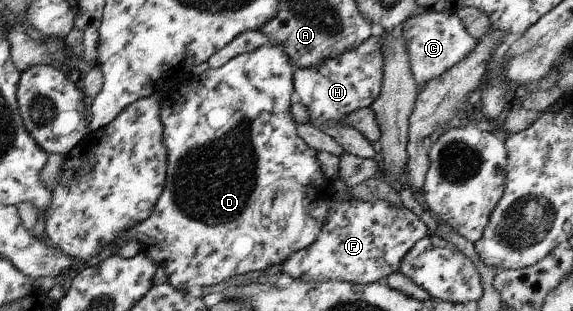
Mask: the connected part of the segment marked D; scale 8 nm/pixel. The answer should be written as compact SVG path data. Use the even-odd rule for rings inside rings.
M267 44L253 52L237 55L219 68L205 70L199 80L187 82L179 86L175 92L162 97L163 122L167 122L166 150L171 150L171 174L166 174L167 190L163 189L162 196L158 198L151 216L134 226L125 236L127 239L137 240L141 253L145 253L158 266L165 268L171 286L178 288L187 286L192 291L198 291L203 286L213 286L231 276L241 276L247 272L257 272L257 270L276 269L290 254L305 249L318 237L335 197L332 182L325 178L319 166L316 150L310 147L296 131L298 124L290 111L295 100L294 72L295 68L285 54L284 47L281 45L273 47Z

